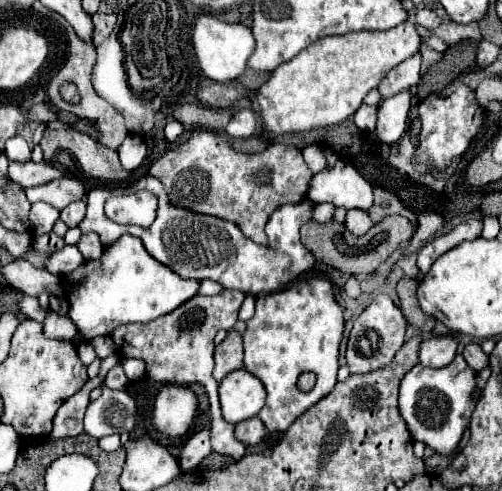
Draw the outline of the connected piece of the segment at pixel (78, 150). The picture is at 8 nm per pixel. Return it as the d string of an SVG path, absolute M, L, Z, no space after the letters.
M46 128L40 140L40 146L44 150L46 162L50 162L52 154L58 148L66 148L80 160L80 166L88 176L110 180L110 182L122 182L130 178L130 172L124 170L118 160L118 152L102 146L100 142L96 142L96 138L88 134L74 132L74 130Z

